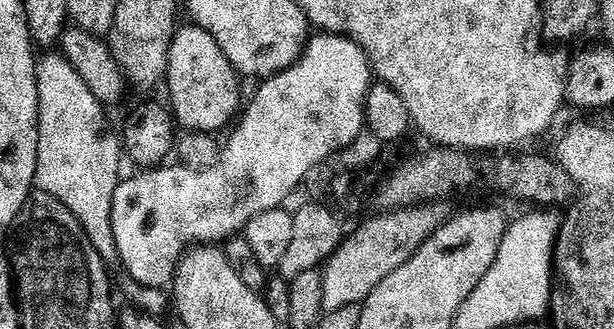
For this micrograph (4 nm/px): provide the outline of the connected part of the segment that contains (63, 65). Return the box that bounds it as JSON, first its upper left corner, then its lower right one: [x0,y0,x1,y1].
[34,54,124,265]

